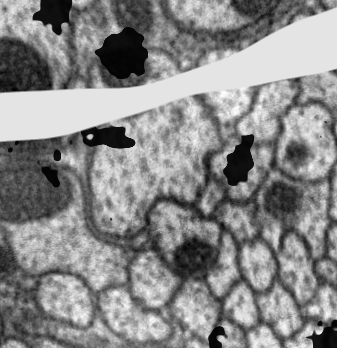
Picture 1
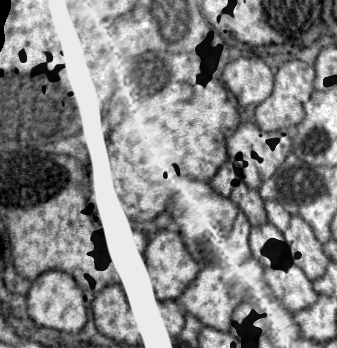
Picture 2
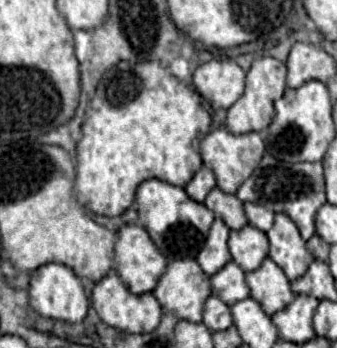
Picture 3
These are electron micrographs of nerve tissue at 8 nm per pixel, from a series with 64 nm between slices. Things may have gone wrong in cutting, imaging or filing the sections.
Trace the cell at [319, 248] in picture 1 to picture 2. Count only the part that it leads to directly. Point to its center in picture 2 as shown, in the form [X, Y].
[315, 194]

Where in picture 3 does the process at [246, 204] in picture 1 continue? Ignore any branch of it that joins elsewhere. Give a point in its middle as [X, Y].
[229, 207]

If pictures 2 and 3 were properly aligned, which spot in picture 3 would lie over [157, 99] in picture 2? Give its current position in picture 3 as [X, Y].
[137, 105]

